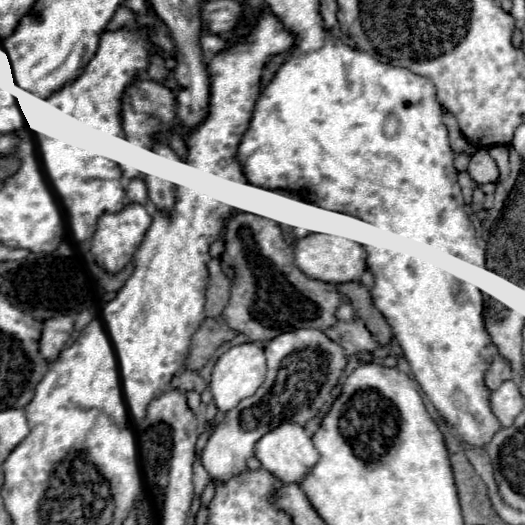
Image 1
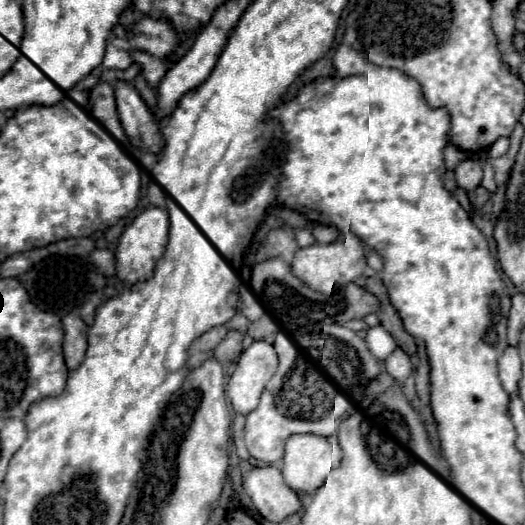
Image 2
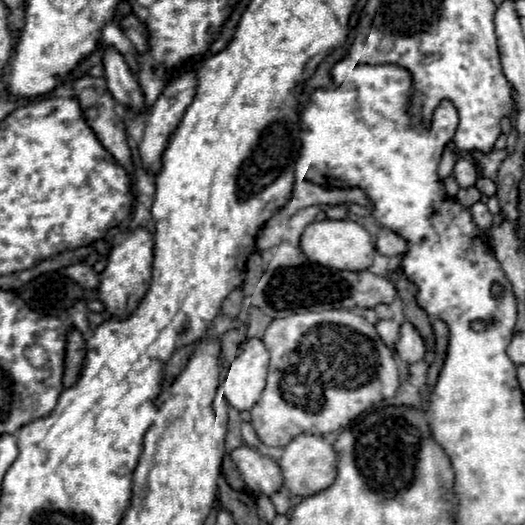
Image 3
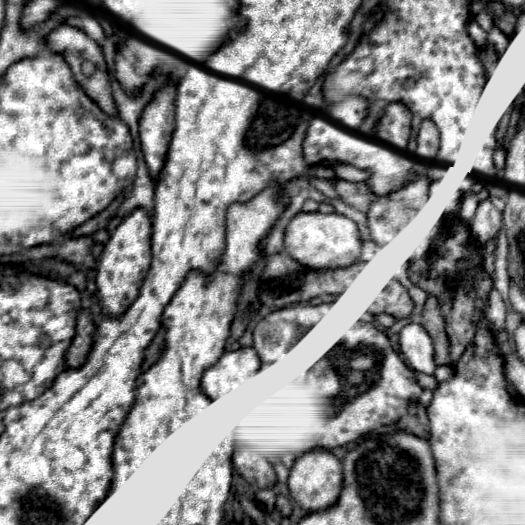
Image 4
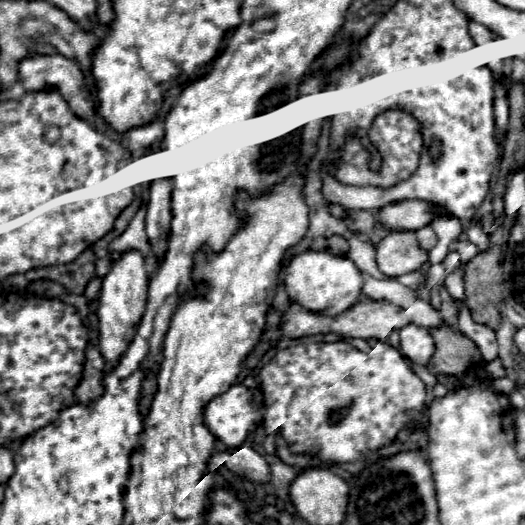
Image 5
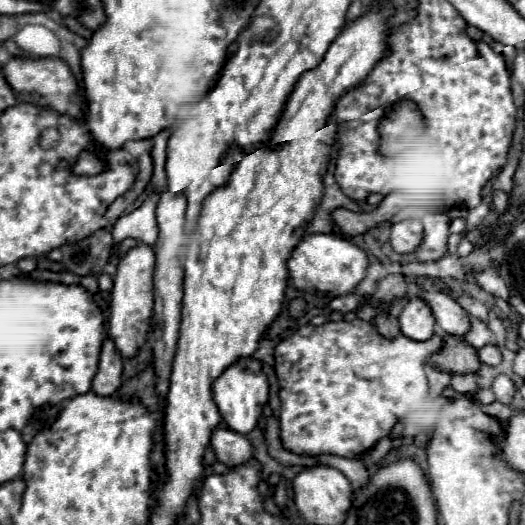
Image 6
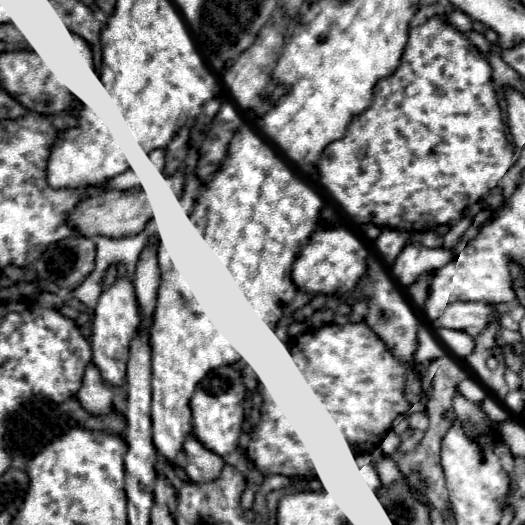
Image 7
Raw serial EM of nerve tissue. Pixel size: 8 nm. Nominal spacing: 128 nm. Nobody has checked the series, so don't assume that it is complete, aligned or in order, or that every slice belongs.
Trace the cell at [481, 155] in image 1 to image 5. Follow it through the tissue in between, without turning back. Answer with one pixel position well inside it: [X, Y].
[410, 215]

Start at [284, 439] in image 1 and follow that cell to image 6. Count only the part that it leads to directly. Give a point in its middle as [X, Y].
[323, 495]

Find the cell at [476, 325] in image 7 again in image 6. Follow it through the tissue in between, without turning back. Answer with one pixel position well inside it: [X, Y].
[449, 316]

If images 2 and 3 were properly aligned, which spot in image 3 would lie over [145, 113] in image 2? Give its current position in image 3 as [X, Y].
[149, 109]

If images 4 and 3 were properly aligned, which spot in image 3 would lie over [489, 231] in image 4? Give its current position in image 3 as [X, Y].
[482, 232]

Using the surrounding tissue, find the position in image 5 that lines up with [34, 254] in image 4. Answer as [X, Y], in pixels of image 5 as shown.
[31, 278]

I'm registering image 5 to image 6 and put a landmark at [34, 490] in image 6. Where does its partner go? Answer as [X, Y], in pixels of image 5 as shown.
[21, 505]

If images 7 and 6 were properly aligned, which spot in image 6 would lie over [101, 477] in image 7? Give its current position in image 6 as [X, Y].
[114, 466]

